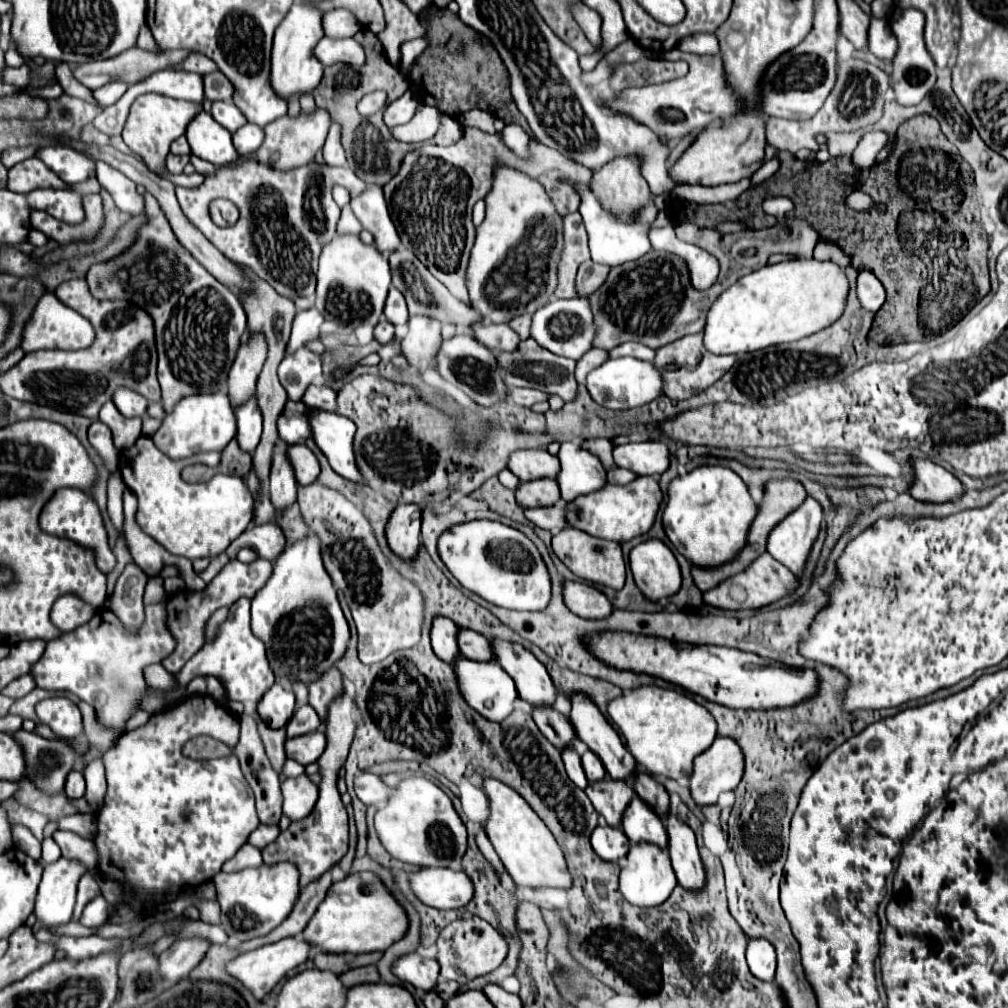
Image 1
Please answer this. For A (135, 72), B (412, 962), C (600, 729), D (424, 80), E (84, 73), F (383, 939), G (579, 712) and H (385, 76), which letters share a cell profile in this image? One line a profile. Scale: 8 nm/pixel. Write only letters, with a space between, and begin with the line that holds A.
A E
B
C G
D
F
H

